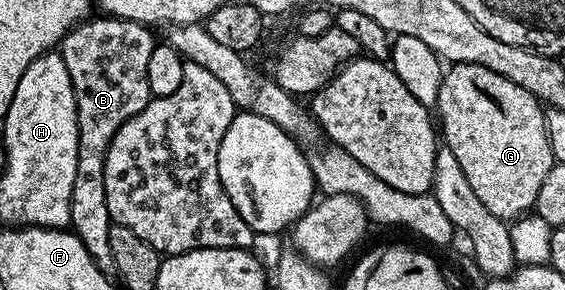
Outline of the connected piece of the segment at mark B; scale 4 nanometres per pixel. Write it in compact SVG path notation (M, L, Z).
M90 18L75 25L59 45L59 55L71 74L71 86L77 103L79 150L75 166L75 186L71 186L71 230L87 246L87 252L107 274L116 273L115 258L111 258L111 226L114 224L107 210L107 182L105 163L107 152L119 126L151 99L147 86L147 66L155 43L150 29L134 20Z

